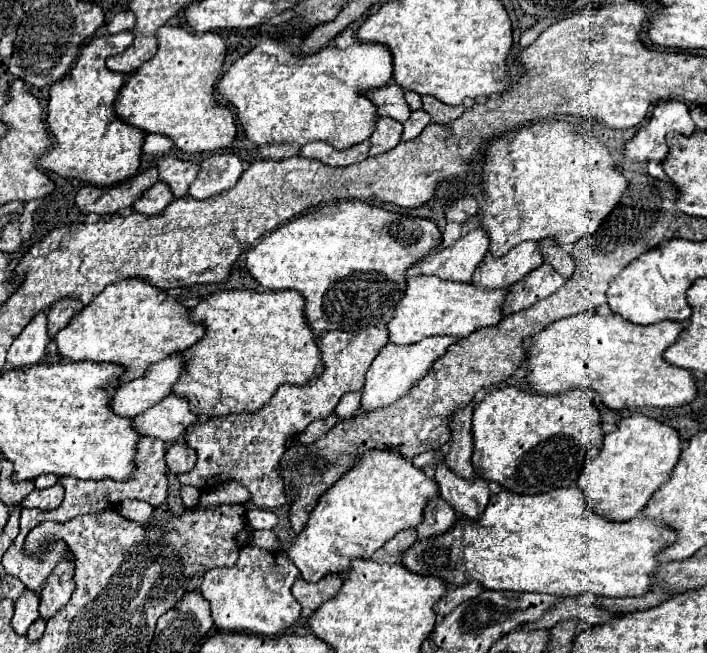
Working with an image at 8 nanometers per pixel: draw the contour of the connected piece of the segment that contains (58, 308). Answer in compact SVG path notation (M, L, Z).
M64 298L48 310L48 338L50 338L50 342L56 336L56 332L60 332L64 328L64 324L68 324L82 308L84 306L80 304L80 300Z

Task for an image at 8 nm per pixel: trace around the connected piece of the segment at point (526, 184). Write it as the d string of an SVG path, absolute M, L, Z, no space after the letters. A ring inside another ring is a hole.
M538 120L530 126L512 130L496 138L486 152L484 166L484 190L486 204L480 208L482 226L490 234L490 252L504 256L514 246L526 240L542 240L554 236L560 244L574 244L580 238L594 234L608 218L628 188L624 172L614 164L610 148L576 128L572 122L562 120Z

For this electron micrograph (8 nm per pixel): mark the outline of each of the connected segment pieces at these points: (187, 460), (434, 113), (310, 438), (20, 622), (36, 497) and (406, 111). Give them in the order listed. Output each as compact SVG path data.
M174 442L166 452L166 464L172 474L180 476L196 466L196 452L190 446L184 446L184 442Z
M424 96L422 104L424 104L422 108L432 116L432 122L438 122L438 124L448 124L464 112L464 106L448 106L448 104L432 98L432 96Z
M332 414L332 416L328 416L328 420L320 420L320 422L312 422L300 436L298 436L298 444L304 444L304 446L308 446L308 444L314 444L318 438L322 438L324 434L328 434L328 430L336 424L338 420L336 420L336 416Z
M24 592L24 596L16 602L16 610L12 616L12 628L16 634L24 636L28 626L38 618L38 598L34 592Z
M58 482L46 490L32 490L24 500L24 508L40 508L40 510L54 510L64 498L64 486Z
M390 82L382 88L374 88L366 96L376 104L378 116L390 116L398 122L406 122L412 112L404 100L404 90L400 86L396 86L394 82Z

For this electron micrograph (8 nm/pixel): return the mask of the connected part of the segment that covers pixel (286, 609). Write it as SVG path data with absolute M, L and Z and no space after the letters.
M248 544L232 568L214 568L204 574L202 596L210 602L212 620L220 630L278 636L300 620L300 604L290 592L298 574L284 552L264 552Z

